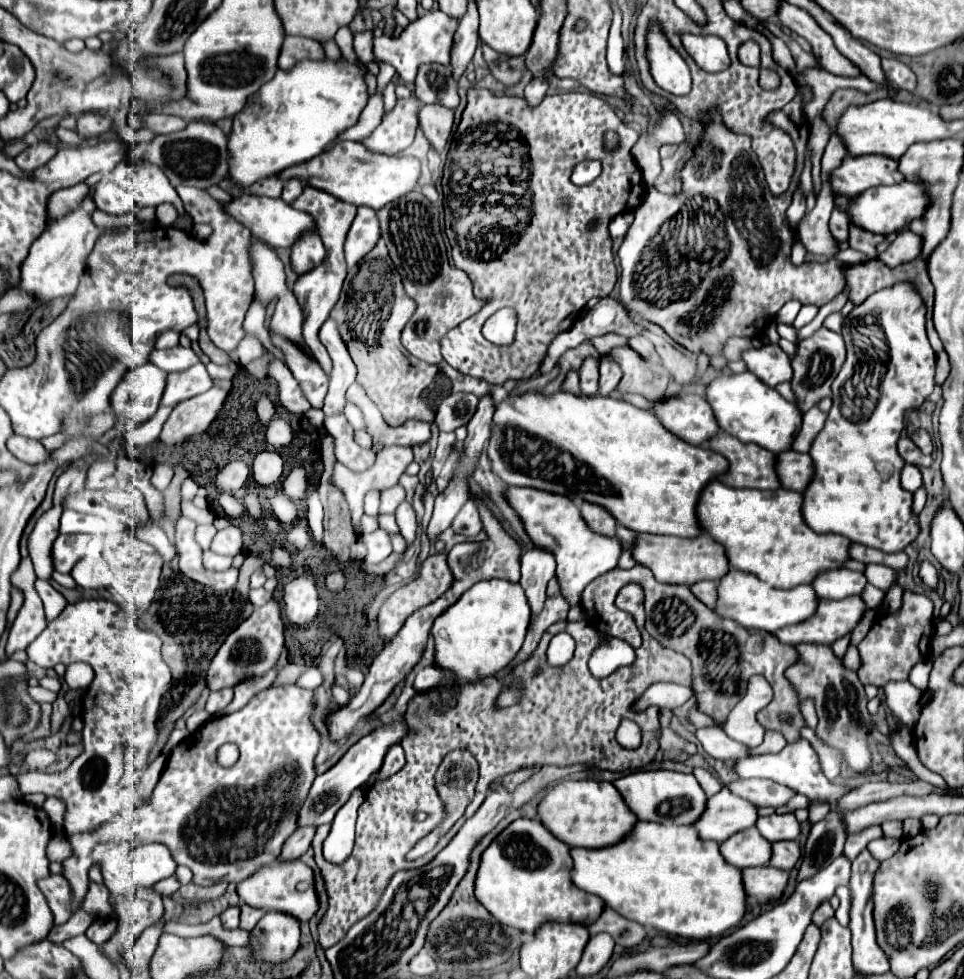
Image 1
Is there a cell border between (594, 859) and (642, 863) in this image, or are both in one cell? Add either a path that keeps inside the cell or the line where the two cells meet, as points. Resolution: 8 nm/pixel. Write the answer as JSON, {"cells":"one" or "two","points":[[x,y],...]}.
{"cells":"one","points":[[609,869]]}

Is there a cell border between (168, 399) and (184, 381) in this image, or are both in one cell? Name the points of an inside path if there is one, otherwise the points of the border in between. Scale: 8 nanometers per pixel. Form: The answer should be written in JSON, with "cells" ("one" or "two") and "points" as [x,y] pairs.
{"cells":"one","points":[[177,391]]}

